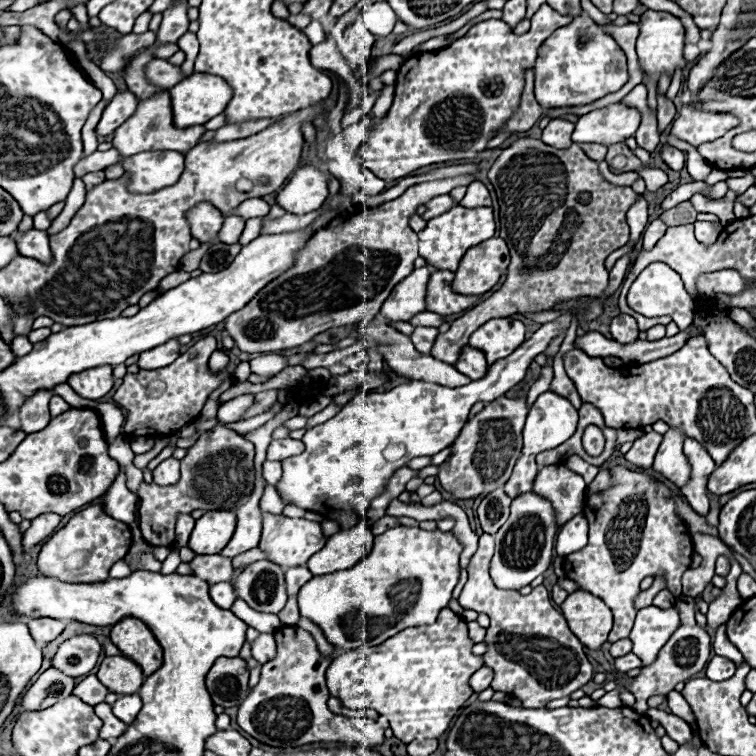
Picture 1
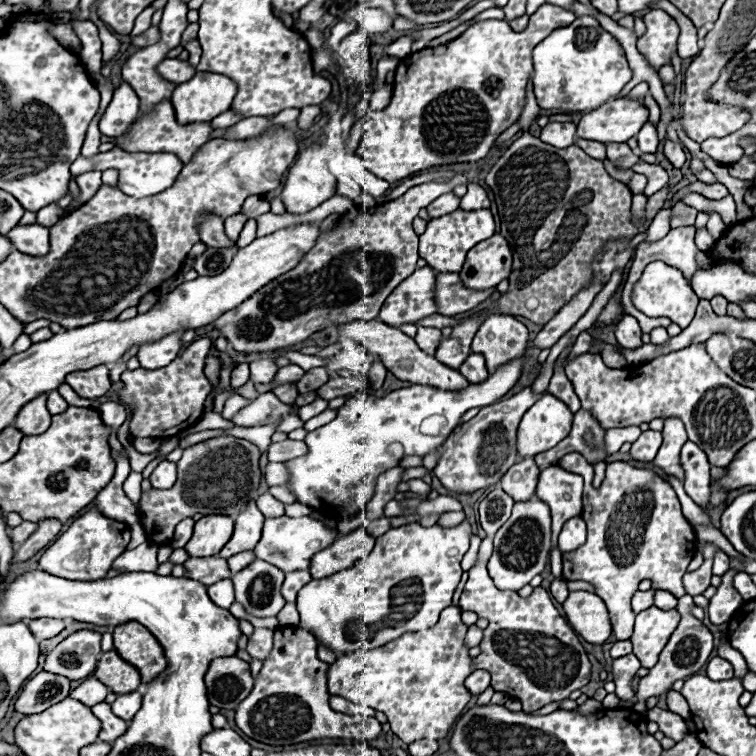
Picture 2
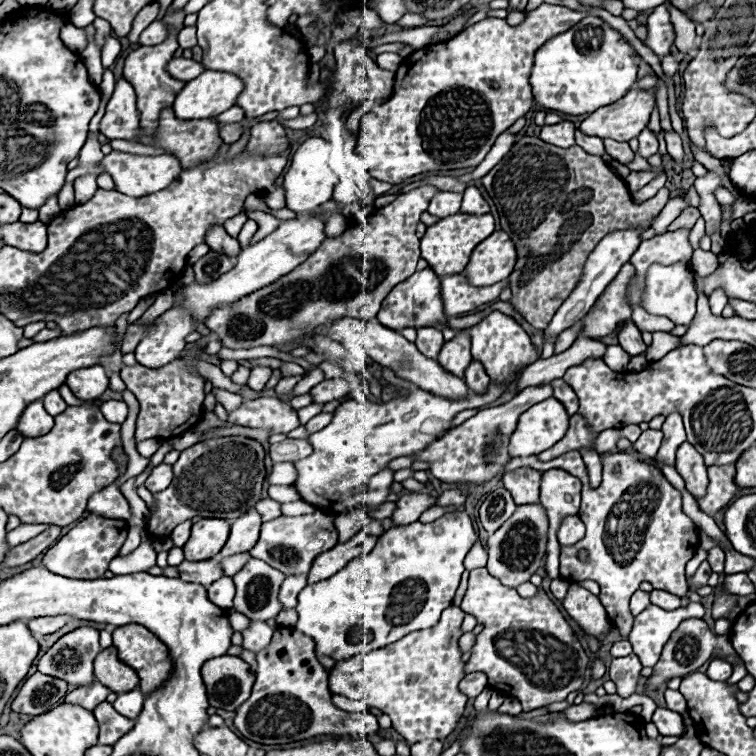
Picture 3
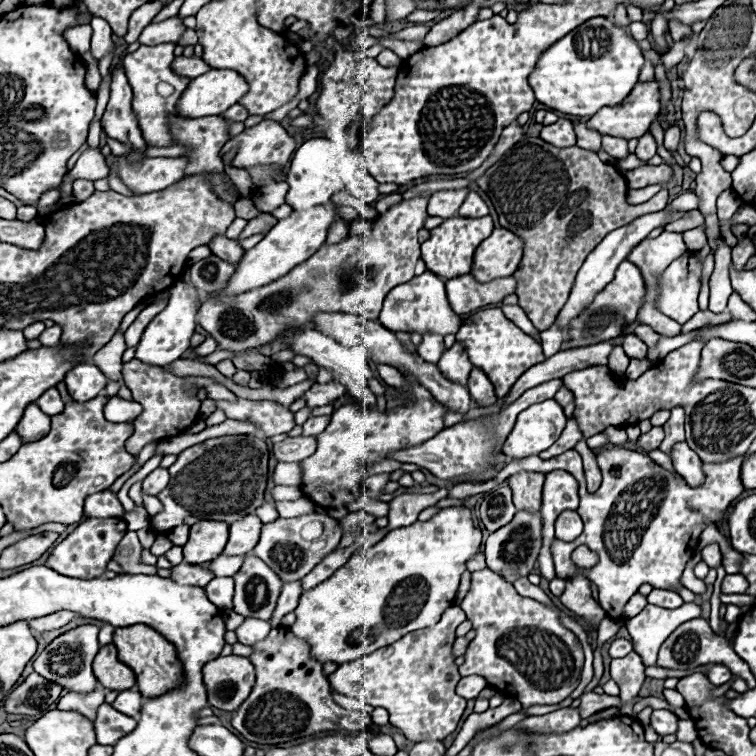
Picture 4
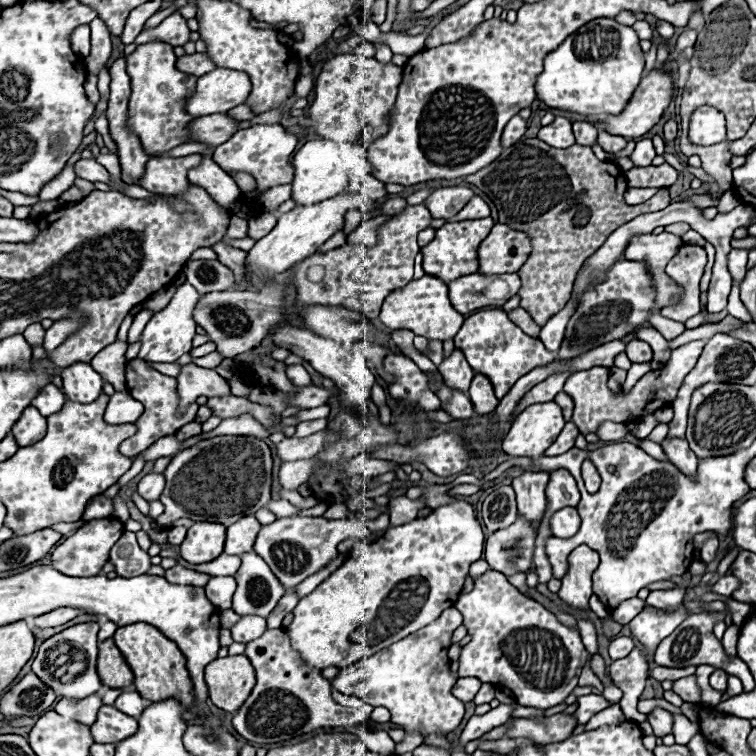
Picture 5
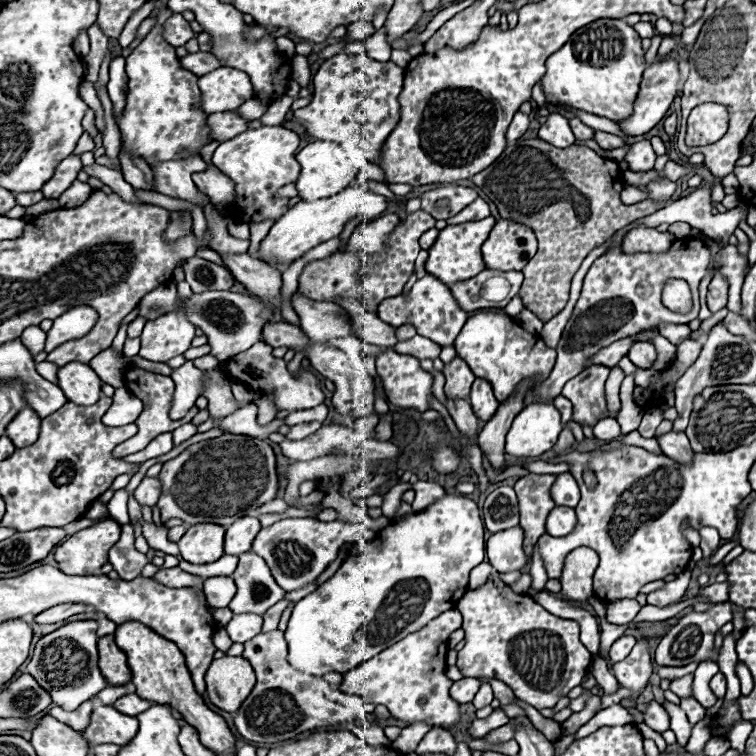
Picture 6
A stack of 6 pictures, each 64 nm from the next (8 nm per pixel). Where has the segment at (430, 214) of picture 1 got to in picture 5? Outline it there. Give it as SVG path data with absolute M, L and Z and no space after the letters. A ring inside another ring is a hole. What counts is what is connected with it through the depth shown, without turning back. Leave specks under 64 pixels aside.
M450 186L450 188L438 188L434 190L426 200L426 208L430 210L432 218L452 218L456 216L456 212L460 212L460 208L464 208L464 204L468 204L468 200L474 196L474 192L466 186Z

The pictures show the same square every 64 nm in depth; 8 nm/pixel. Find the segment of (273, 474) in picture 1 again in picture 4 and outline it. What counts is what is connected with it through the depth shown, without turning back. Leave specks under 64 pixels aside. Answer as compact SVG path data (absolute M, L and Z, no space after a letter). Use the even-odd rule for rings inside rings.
M278 462L274 470L274 482L280 486L300 486L302 468L300 462Z

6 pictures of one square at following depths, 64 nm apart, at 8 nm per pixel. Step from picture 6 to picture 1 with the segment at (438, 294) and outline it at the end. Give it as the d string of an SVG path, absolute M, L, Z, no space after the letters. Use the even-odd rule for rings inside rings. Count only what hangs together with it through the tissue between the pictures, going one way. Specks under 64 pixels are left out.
M426 266L416 268L400 284L396 284L392 294L382 304L380 314L388 322L408 322L416 314L426 312L424 296L428 288L428 276L430 276L430 270Z

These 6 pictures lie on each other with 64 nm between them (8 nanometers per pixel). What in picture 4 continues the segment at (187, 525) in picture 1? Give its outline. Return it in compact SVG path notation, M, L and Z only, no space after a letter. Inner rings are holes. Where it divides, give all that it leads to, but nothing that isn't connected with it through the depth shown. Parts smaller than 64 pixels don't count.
M180 524L176 528L172 528L168 532L168 540L174 544L174 546L182 546L186 540L188 540L188 526L186 524Z

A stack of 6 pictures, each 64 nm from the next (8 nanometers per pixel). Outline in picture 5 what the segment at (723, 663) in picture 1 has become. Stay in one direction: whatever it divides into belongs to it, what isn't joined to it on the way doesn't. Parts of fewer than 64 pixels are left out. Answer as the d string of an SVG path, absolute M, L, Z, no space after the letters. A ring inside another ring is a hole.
M716 670L712 676L710 676L710 684L712 684L712 688L714 690L718 690L718 692L726 692L726 680L728 680L728 674L724 672L724 670Z

